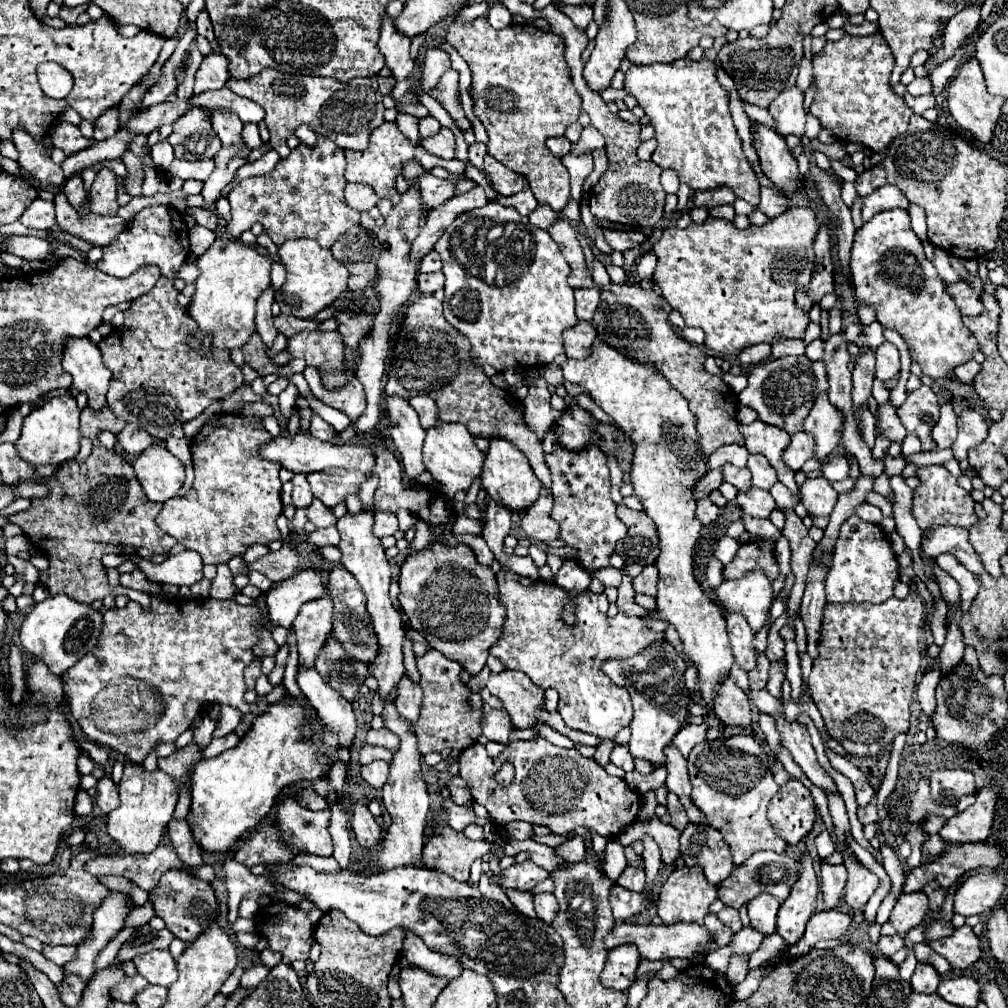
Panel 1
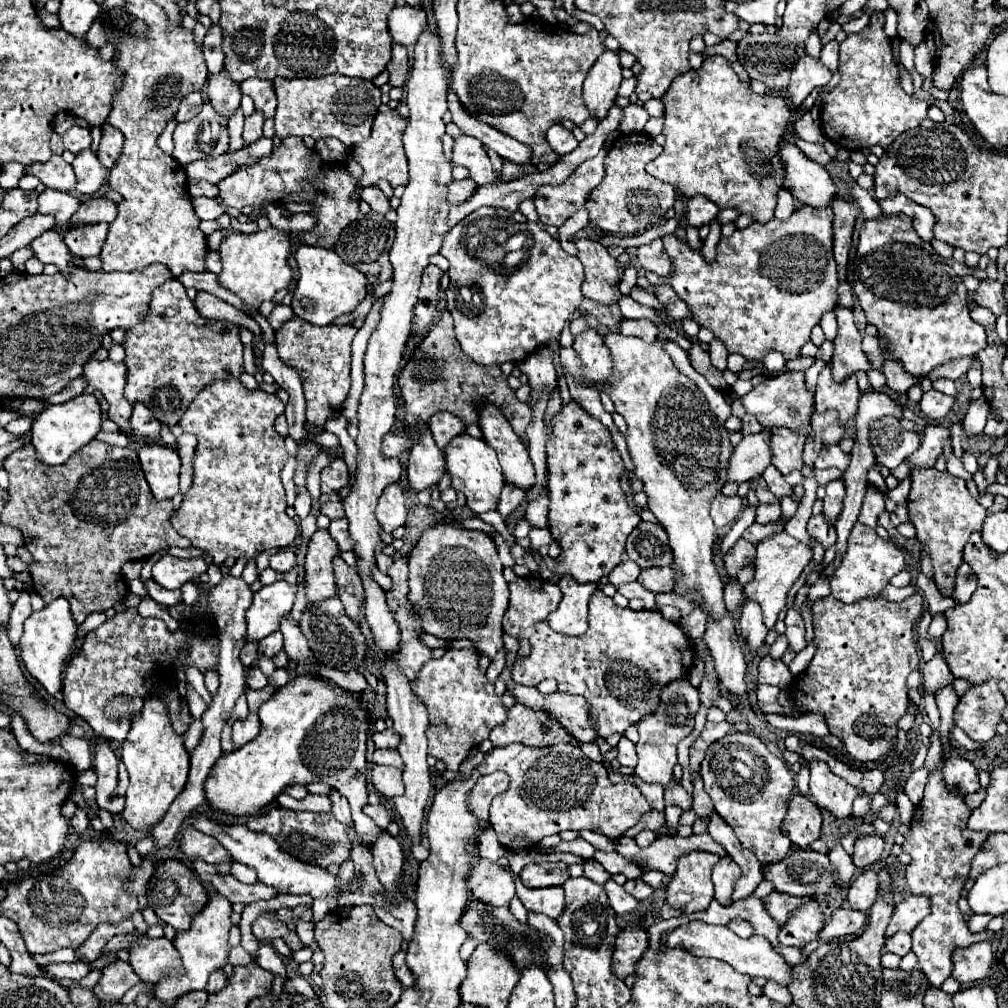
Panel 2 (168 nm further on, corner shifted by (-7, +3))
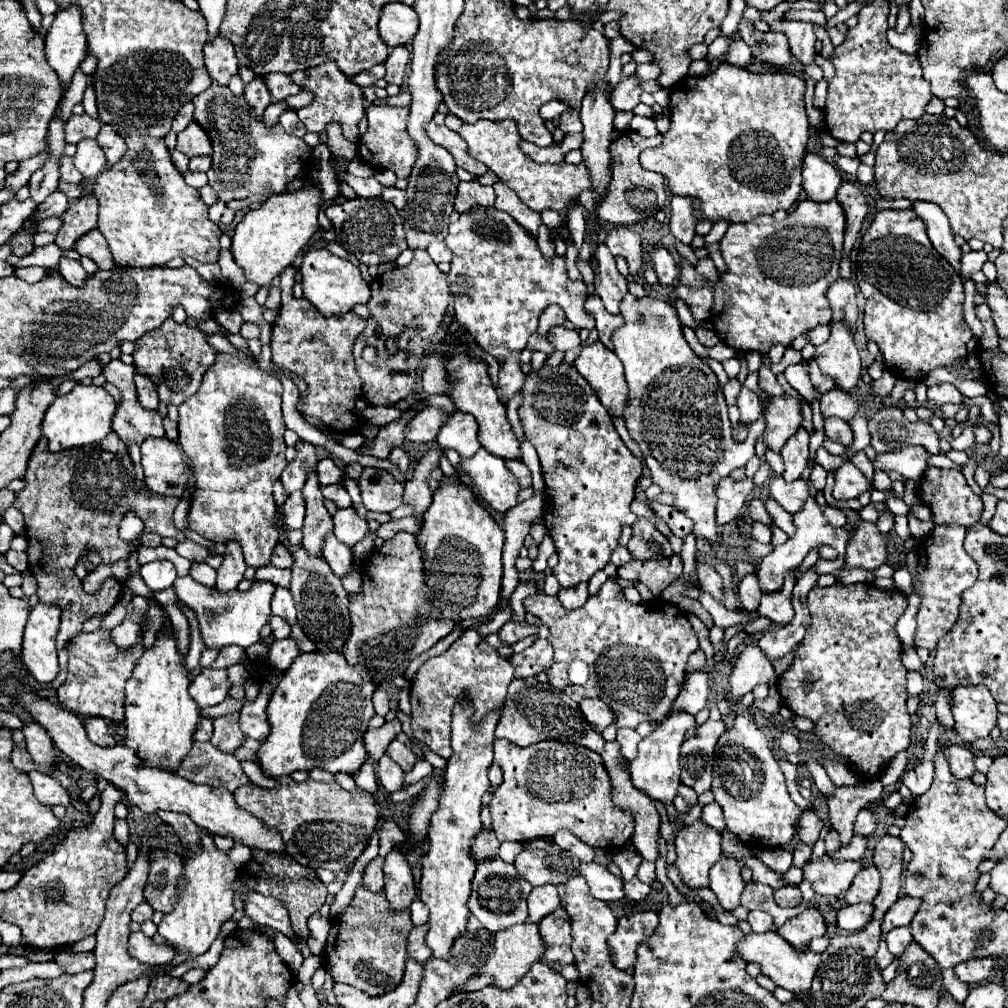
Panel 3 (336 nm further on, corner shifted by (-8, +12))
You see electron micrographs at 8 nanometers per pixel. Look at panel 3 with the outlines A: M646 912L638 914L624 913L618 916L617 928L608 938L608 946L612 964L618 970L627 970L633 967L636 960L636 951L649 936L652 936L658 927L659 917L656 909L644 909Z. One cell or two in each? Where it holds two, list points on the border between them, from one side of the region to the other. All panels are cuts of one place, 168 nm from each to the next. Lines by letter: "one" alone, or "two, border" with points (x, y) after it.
A: one

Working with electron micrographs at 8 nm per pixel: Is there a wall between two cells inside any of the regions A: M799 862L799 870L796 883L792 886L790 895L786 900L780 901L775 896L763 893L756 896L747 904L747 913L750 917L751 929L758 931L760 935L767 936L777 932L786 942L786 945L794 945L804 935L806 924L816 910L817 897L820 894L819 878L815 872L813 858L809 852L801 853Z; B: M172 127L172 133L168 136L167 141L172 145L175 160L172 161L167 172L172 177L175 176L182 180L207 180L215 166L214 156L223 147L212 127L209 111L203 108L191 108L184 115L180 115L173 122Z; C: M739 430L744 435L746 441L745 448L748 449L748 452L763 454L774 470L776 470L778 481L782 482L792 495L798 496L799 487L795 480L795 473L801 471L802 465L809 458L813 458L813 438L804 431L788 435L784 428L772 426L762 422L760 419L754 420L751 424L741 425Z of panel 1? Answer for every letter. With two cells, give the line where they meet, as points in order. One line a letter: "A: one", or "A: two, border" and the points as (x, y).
A: two, border (782, 901), (776, 914), (776, 931)
B: two, border (175, 159), (181, 158), (192, 161), (212, 159)
C: two, border (790, 435), (786, 447), (781, 452), (781, 457), (794, 473)

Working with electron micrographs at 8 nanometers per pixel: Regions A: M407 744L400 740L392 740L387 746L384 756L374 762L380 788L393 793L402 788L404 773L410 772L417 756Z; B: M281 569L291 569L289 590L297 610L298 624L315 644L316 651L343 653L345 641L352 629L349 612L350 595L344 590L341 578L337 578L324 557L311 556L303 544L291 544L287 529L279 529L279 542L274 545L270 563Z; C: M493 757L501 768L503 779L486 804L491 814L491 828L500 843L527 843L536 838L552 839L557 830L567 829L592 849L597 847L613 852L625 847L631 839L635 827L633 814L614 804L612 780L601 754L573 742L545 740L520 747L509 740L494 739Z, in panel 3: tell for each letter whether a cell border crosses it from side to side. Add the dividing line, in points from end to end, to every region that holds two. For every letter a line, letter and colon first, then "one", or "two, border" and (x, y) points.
A: two, border (385, 752), (395, 761), (404, 772)
B: two, border (279, 542), (291, 553), (291, 568)
C: one

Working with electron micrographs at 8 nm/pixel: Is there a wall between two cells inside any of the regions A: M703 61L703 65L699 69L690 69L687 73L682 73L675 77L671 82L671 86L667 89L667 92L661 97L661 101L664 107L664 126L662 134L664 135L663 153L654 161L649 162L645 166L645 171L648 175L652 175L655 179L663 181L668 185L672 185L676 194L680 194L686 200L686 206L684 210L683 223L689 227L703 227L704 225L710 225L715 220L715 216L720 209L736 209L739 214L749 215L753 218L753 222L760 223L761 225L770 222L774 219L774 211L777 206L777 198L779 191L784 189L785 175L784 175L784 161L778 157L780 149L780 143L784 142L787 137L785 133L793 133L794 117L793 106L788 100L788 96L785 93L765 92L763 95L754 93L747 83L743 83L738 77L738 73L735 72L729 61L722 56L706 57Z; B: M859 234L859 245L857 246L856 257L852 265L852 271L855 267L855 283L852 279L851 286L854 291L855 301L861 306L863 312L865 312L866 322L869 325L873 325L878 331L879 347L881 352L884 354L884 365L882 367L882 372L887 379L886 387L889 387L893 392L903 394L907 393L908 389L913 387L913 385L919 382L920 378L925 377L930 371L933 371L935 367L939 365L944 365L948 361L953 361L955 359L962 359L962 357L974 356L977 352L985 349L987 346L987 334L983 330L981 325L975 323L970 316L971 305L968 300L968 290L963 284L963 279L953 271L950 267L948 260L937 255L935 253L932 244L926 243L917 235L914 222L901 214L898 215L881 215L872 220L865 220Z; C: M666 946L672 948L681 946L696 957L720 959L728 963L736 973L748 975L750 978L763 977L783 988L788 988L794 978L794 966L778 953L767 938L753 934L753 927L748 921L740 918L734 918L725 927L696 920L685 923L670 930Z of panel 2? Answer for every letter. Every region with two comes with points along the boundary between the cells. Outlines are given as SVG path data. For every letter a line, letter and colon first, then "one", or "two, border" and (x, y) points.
A: two, border (686, 200), (695, 194), (702, 194), (719, 209)
B: two, border (885, 358), (896, 360), (908, 372), (919, 378)
C: two, border (725, 926), (741, 937), (753, 935)

